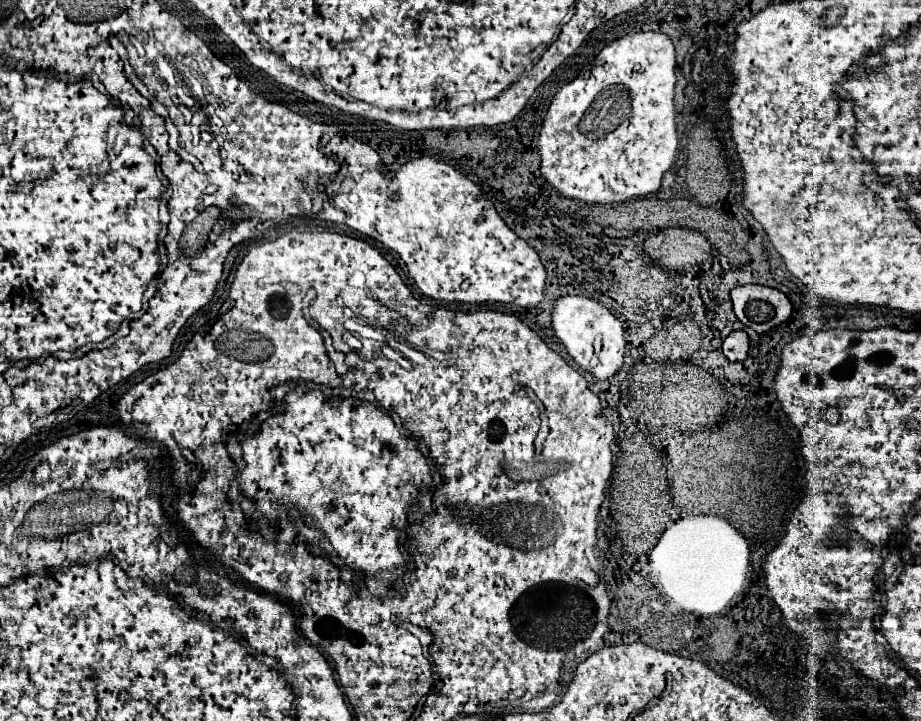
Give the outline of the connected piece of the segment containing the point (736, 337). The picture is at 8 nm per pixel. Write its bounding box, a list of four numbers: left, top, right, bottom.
[723,330,749,362]

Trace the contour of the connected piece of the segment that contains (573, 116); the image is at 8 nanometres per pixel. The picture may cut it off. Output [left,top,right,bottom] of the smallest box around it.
[539,32,677,204]

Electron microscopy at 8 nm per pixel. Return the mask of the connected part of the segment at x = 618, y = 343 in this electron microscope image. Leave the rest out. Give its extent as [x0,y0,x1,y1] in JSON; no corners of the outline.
[552,296,625,380]

